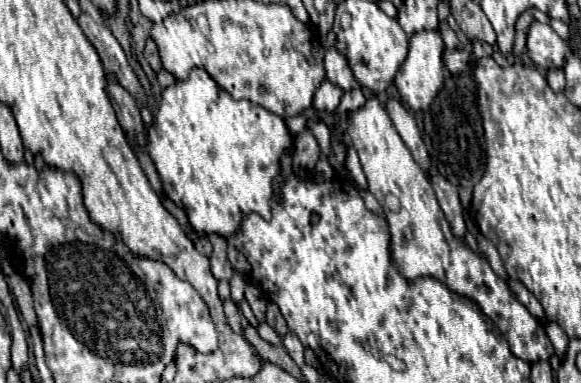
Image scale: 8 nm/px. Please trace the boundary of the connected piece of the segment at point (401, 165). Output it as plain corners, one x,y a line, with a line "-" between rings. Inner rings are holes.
368,96
368,102
354,112
352,124
350,124
350,138
354,148
358,150
364,174
368,178
368,190
378,198
378,202
384,208
384,214
390,226
390,236
392,236
392,244
390,244
392,264
396,264
396,270
406,280
432,276
440,280
444,286
452,288
454,292
472,298
474,302
480,304
482,312
488,318
492,318
492,322
500,328
514,356
530,364
538,360
548,360
554,354
554,348
542,324
536,318
532,318
530,312
514,298
508,284
492,272
486,258
472,252
462,238
452,236
452,228
438,206
438,200
428,176
412,160
410,150
402,142
382,102
376,96
-
388,194
400,200
398,212
392,212
390,208
386,208
384,198
-
404,228
412,228
412,240
406,246
402,246

